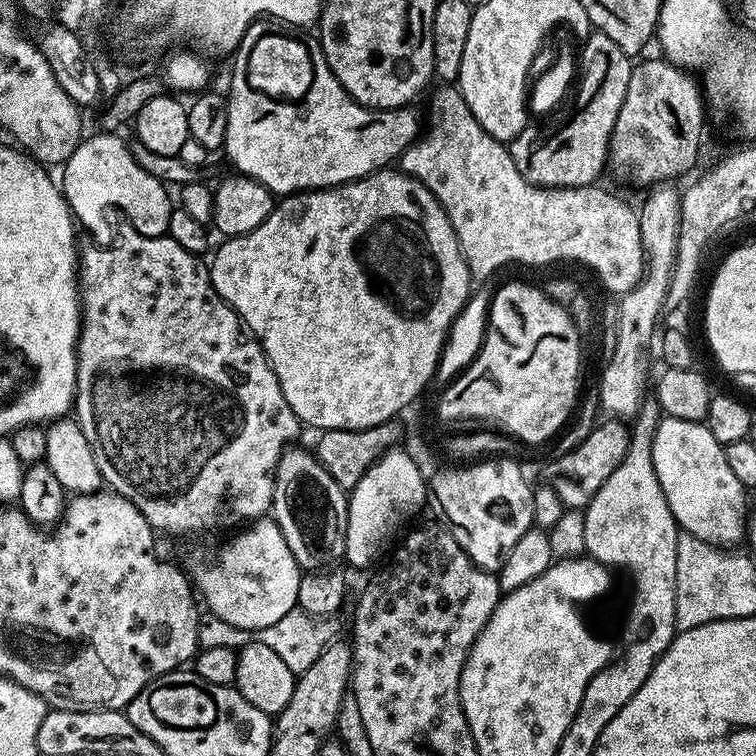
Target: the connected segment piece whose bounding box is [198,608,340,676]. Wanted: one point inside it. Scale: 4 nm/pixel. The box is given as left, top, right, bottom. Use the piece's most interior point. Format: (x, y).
(298, 639)

